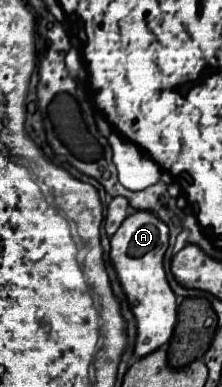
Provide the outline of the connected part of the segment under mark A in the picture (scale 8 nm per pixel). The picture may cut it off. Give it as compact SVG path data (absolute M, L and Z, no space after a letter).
M131 211L131 215L125 217L121 227L111 237L111 261L137 319L135 357L147 355L165 345L173 335L177 321L177 297L171 291L163 269L167 243L169 227L153 211Z

